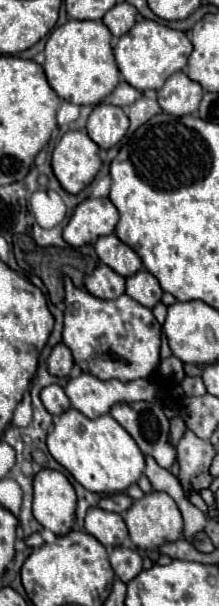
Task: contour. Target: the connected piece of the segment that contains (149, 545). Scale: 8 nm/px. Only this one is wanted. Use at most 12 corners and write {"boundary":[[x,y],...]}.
{"boundary":[[146,493],[124,513],[138,549],[182,537],[168,493]]}

